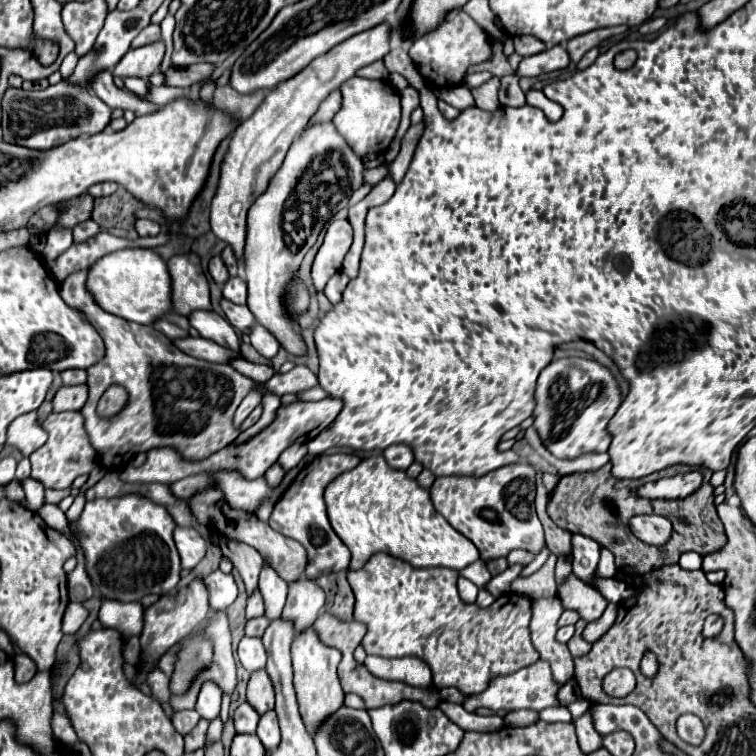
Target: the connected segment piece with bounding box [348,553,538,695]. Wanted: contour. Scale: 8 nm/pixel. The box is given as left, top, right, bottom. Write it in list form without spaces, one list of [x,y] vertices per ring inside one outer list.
[[[376,553],[372,559],[358,571],[348,571],[348,583],[354,591],[354,619],[368,627],[362,645],[368,655],[380,657],[418,657],[432,667],[434,685],[442,687],[458,687],[464,695],[482,693],[488,683],[502,675],[512,675],[514,671],[528,667],[538,661],[538,651],[530,643],[528,623],[532,601],[528,597],[514,597],[506,593],[498,597],[490,607],[480,609],[478,605],[464,603],[456,589],[456,571],[448,571],[446,567],[430,567],[416,569],[392,555]]]

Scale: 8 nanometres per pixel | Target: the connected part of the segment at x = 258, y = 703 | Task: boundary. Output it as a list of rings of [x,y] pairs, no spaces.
[[[266,669],[254,671],[248,681],[248,703],[262,715],[274,709],[274,687]]]

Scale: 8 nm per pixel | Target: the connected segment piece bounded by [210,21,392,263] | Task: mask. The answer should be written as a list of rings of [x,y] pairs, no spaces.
[[[384,21],[344,43],[338,43],[336,47],[332,47],[332,51],[324,53],[320,59],[314,59],[308,67],[304,67],[304,71],[288,79],[288,83],[282,83],[280,87],[276,87],[276,91],[268,91],[262,105],[254,111],[254,115],[234,129],[230,147],[220,165],[216,195],[210,205],[210,227],[218,239],[232,245],[240,263],[242,263],[244,241],[246,241],[248,207],[254,203],[256,195],[264,191],[264,187],[268,185],[268,179],[284,161],[288,147],[292,145],[296,135],[302,133],[304,125],[316,113],[318,105],[334,89],[338,89],[340,83],[354,77],[358,69],[382,59],[390,51],[388,47],[390,31],[392,31],[390,23]]]

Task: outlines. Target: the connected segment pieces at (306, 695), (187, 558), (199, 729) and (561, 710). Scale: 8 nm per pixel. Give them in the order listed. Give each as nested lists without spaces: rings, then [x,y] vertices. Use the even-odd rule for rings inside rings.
[[[308,627],[306,631],[302,631],[300,635],[294,637],[292,647],[292,667],[294,667],[294,689],[296,689],[296,697],[298,697],[298,705],[300,705],[300,715],[306,723],[308,733],[314,733],[316,725],[320,725],[332,711],[340,709],[340,705],[344,703],[344,691],[340,687],[338,675],[336,675],[336,667],[340,663],[340,651],[326,647],[316,631],[312,627]]]
[[[176,527],[174,541],[176,541],[178,553],[180,553],[182,569],[192,569],[204,557],[204,553],[206,553],[206,543],[198,535],[198,531],[194,531],[194,529]]]
[[[200,719],[198,725],[184,737],[184,741],[186,741],[186,751],[194,751],[194,749],[198,749],[198,747],[204,745],[206,729],[208,729],[208,721],[206,721],[206,719]]]
[[[548,707],[548,709],[540,711],[538,717],[540,717],[540,721],[546,721],[546,723],[568,723],[568,721],[572,721],[570,711],[566,707]]]

